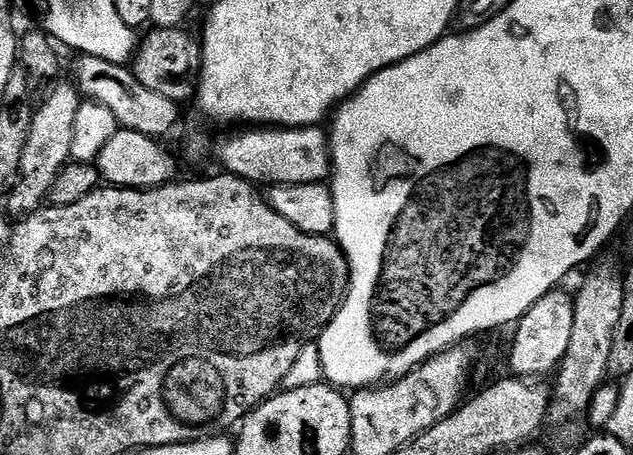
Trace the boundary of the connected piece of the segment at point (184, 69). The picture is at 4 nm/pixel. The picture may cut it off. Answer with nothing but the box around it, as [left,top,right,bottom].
[131,27,201,104]

